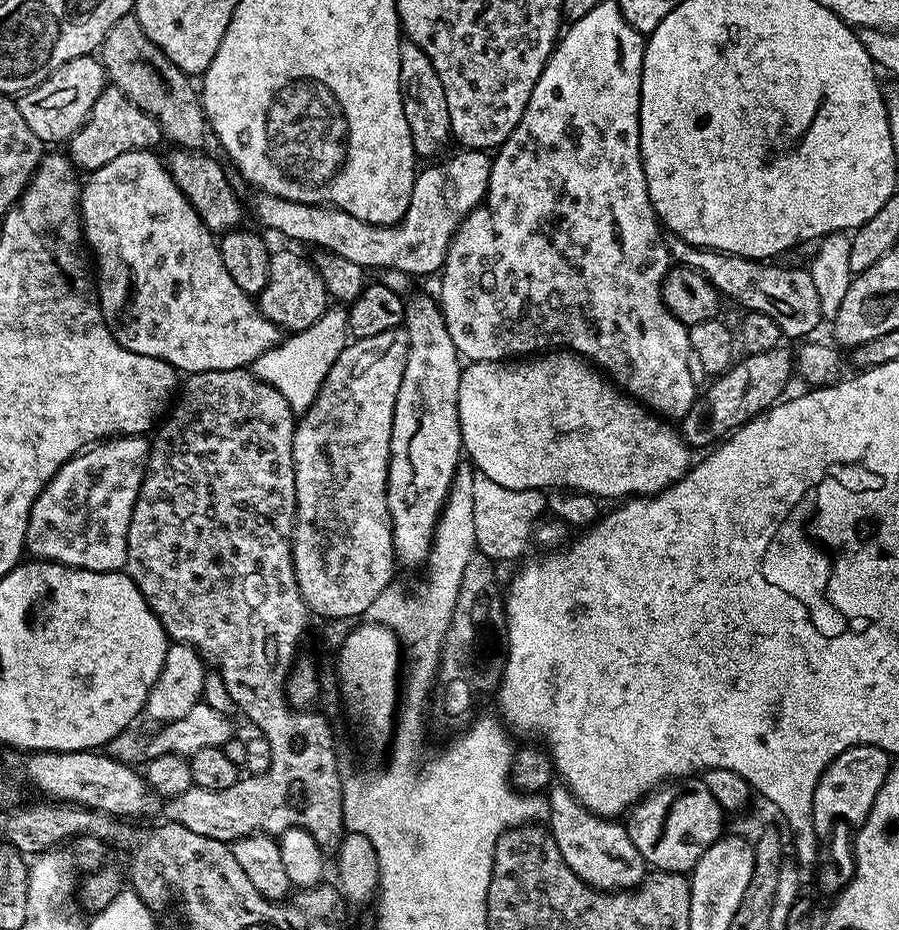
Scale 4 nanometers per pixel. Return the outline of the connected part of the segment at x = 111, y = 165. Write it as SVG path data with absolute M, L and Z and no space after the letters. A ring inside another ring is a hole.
M147 148L118 154L118 158L114 158L114 162L106 162L106 166L94 170L87 177L88 180L85 179L82 184L78 201L82 240L90 249L90 252L90 247L92 247L92 252L96 255L94 268L98 273L98 295L100 308L104 312L104 320L108 323L108 328L114 334L114 338L119 344L126 346L126 350L134 350L134 354L146 354L150 358L162 358L162 362L166 362L180 374L248 368L259 356L266 354L280 343L282 329L262 315L257 301L253 297L246 295L242 290L238 290L234 278L230 278L226 266L222 266L222 254L217 237L204 225L202 218L186 198L186 194L182 194L182 190L178 190L174 178L168 172L167 163L161 157L159 160L155 156L156 154L155 151Z

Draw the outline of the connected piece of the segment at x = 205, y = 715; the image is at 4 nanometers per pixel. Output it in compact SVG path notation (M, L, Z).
M204 701L196 703L185 715L178 720L167 721L148 742L136 734L132 728L127 728L115 736L106 746L107 753L123 763L136 764L145 758L152 759L164 753L174 753L176 756L190 758L198 750L223 747L228 739L234 736L231 717L210 708Z

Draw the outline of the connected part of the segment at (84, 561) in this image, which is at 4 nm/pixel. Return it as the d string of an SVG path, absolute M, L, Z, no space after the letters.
M117 436L97 442L70 458L54 474L54 478L38 494L30 510L24 547L29 557L51 560L67 568L81 568L95 572L118 572L124 568L128 549L130 518L148 466L150 444L144 436Z

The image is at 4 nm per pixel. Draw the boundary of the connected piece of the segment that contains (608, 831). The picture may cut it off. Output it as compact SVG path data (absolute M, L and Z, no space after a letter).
M563 784L553 785L547 797L551 806L549 832L567 866L578 878L592 888L608 892L631 891L644 880L648 865L629 838L628 829L623 823L586 810Z

